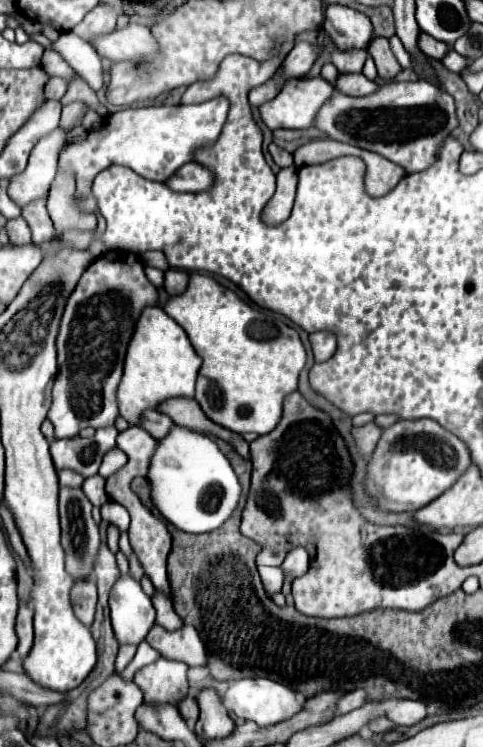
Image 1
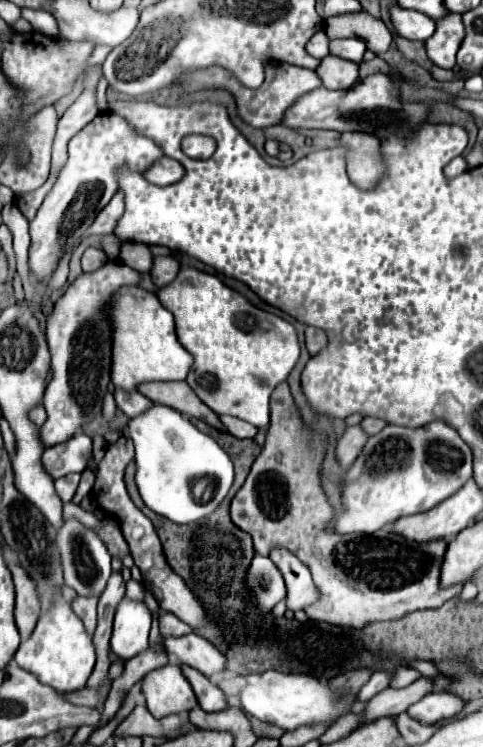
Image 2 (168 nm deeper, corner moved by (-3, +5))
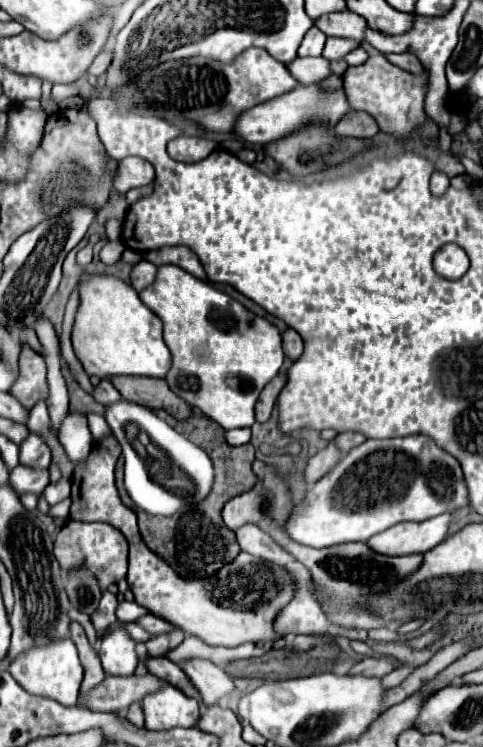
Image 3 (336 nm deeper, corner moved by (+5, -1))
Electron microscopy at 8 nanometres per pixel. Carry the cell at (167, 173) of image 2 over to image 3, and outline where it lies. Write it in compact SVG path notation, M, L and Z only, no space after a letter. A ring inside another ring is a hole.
M125 157L119 163L119 179L115 179L113 187L119 193L127 193L129 189L153 183L153 179L155 179L155 167L149 161L141 157Z

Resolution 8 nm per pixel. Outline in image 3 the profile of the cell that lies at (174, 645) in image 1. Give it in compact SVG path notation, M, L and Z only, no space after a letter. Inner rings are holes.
M187 659L181 663L181 669L199 691L205 707L217 703L221 697L233 693L235 689L233 679L221 667L207 659Z

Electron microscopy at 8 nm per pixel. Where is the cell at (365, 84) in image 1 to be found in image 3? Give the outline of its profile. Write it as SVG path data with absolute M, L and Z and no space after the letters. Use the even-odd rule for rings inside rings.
M297 57L295 63L289 63L287 69L291 71L291 75L301 83L301 85L311 85L311 83L321 83L323 79L331 77L331 65L325 57Z

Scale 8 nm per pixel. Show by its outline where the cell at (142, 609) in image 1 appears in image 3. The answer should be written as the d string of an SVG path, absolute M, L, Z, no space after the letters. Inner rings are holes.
M115 623L101 639L99 657L111 675L133 675L137 667L137 641L127 633L125 623Z

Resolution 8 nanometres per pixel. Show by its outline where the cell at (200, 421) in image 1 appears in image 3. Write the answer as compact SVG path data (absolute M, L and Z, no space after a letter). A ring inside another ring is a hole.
M111 379L115 389L123 395L125 401L145 405L149 409L165 409L179 421L191 417L191 407L187 401L177 397L165 379Z

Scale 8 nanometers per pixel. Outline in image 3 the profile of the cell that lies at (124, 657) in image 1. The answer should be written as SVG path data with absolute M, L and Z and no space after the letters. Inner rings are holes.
M107 675L97 687L83 695L83 705L91 711L127 711L133 701L141 701L145 693L159 689L159 679L155 675L145 677L115 677Z

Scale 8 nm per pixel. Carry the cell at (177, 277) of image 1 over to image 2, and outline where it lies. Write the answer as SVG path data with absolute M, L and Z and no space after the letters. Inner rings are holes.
M159 255L159 257L153 257L153 267L151 267L151 279L153 279L153 283L157 285L157 287L165 287L167 283L171 283L173 279L175 279L175 275L177 275L177 271L179 271L179 261L175 259L175 257L163 257L163 255Z

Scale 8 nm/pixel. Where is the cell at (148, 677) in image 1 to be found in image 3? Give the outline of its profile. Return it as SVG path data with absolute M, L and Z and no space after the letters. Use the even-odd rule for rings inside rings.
M163 681L159 691L145 695L143 713L147 729L159 731L171 727L195 727L199 719L199 703Z

